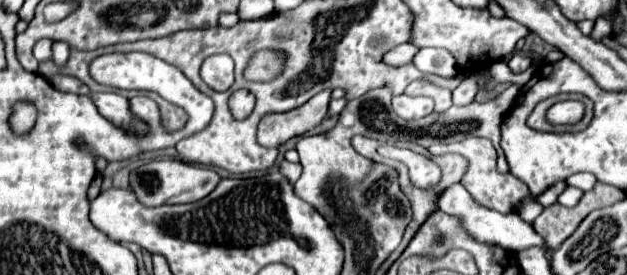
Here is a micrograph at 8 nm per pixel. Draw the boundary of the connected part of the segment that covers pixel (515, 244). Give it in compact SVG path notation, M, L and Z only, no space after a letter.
M459 183L447 187L439 197L437 197L437 207L445 213L451 213L451 215L457 215L461 217L461 223L463 227L469 231L469 233L475 233L475 239L481 241L481 243L491 243L491 245L501 245L509 251L523 251L527 247L543 247L543 239L535 233L535 229L523 221L517 213L509 213L509 215L501 215L493 209L485 209L481 205L477 205L471 195L467 193L467 189Z

